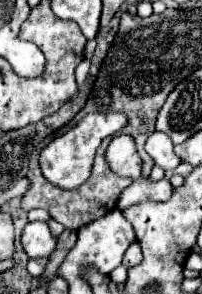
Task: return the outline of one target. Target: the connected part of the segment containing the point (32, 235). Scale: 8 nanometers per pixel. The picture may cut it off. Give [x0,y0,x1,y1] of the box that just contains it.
[20,222,56,258]

